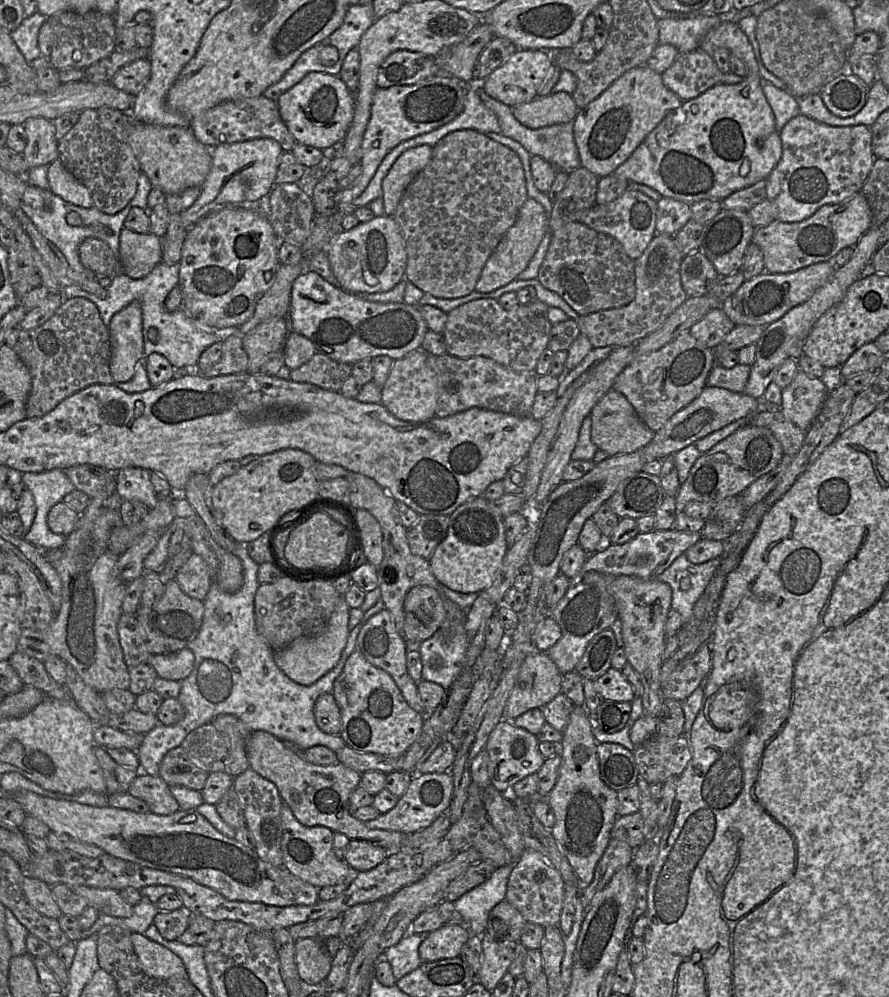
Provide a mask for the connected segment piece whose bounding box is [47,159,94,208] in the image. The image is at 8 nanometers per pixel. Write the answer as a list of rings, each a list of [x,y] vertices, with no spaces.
[[[59,159],[48,165],[49,190],[63,200],[76,206],[91,208],[93,198],[88,188],[69,172]]]

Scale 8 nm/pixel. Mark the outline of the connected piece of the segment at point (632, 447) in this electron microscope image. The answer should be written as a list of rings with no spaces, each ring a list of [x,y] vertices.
[[[613,389],[599,400],[590,416],[592,419],[591,439],[598,449],[607,453],[609,457],[642,450],[655,435],[655,432],[641,421],[627,398]]]

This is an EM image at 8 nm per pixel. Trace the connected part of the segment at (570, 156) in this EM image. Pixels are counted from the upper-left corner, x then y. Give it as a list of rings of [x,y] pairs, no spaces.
[[[479,85],[476,86],[476,91],[483,104],[497,116],[501,127],[501,134],[519,142],[532,156],[542,157],[554,165],[558,171],[571,172],[581,167],[579,151],[574,140],[574,120],[548,127],[530,129],[522,125],[514,117],[512,107],[490,97]]]

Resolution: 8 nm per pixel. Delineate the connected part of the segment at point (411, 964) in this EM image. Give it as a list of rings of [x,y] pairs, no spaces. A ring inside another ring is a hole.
[[[409,932],[397,944],[384,951],[383,958],[391,964],[396,980],[401,979],[422,964],[419,946],[426,939],[427,935],[428,933],[426,932]]]

